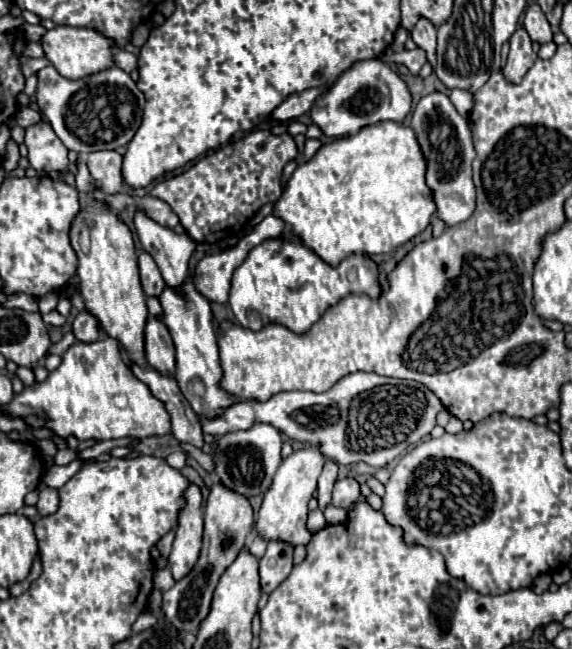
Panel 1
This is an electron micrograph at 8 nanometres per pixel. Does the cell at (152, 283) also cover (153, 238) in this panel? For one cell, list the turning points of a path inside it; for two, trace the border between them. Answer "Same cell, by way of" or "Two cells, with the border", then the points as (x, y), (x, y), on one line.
Two cells, with the border (144, 250), (153, 257), (155, 263), (159, 266), (166, 286)

